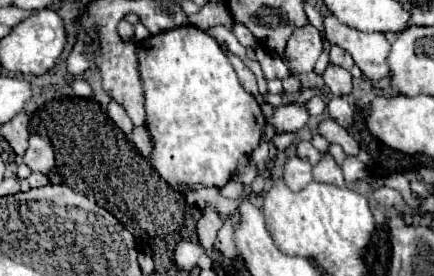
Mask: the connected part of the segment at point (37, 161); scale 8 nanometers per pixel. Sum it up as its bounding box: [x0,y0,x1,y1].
[24,134,56,174]

